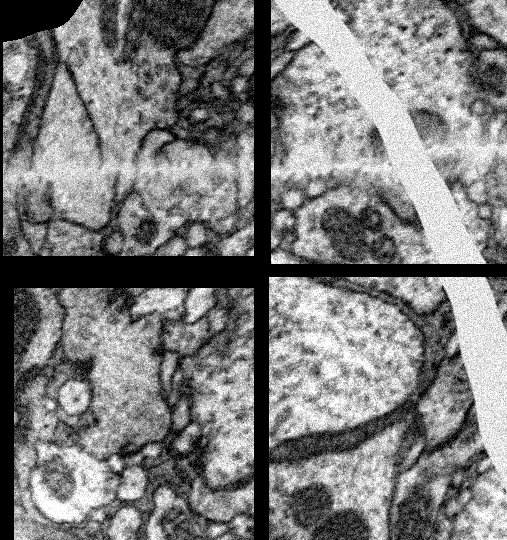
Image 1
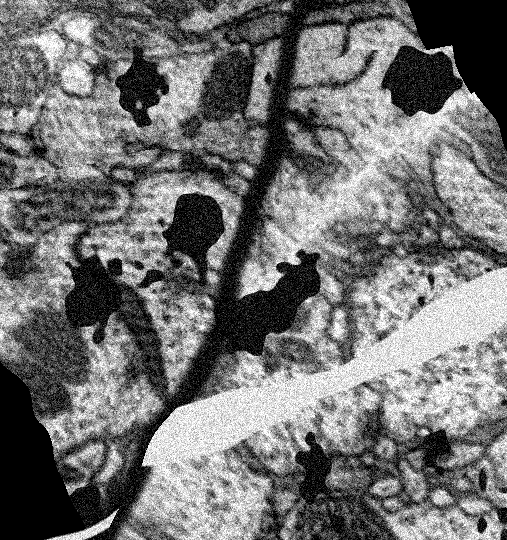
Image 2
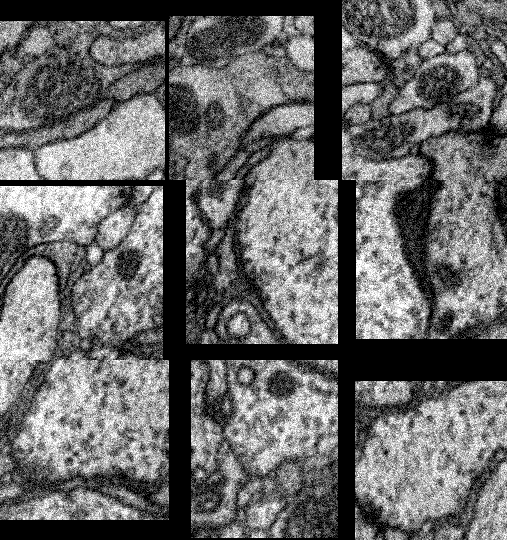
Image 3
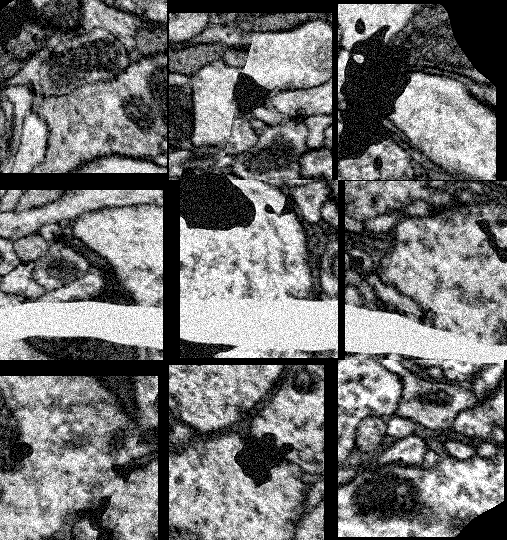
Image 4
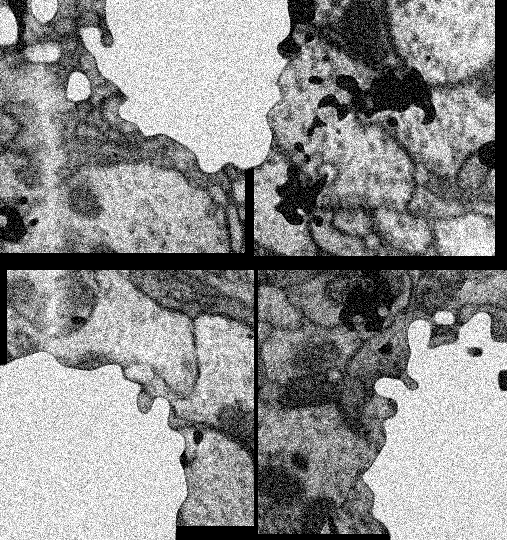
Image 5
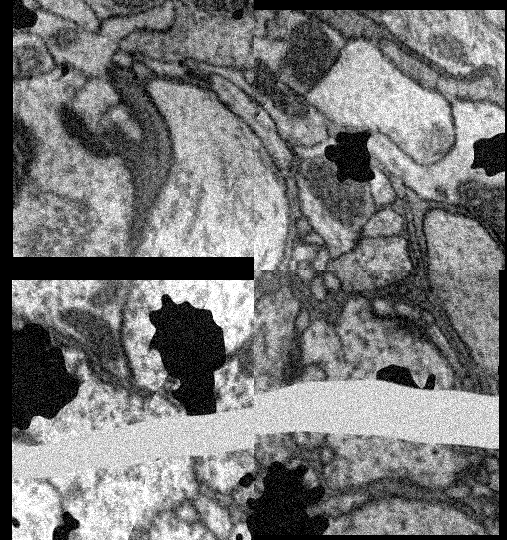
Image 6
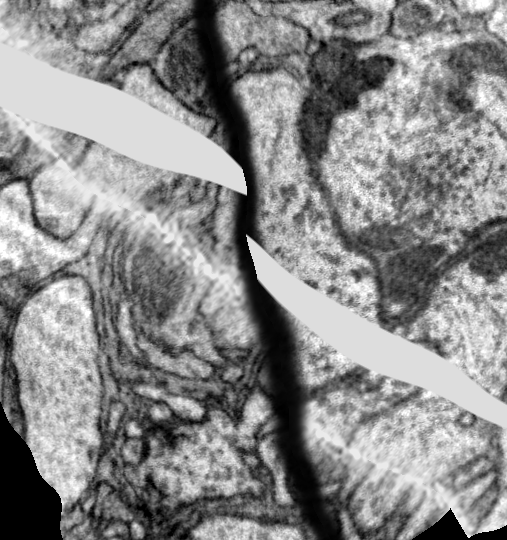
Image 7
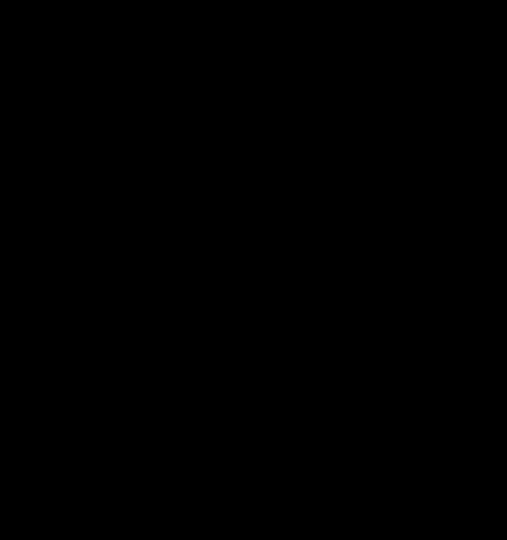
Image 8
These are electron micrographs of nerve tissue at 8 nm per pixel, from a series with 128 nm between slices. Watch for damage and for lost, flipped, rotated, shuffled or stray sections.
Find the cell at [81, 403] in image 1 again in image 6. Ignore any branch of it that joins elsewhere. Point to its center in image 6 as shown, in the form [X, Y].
[69, 44]

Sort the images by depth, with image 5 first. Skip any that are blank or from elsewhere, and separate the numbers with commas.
5, 7, 6, 4, 3, 2, 1

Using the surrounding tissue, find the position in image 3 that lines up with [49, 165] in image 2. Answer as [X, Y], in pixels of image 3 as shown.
[385, 97]

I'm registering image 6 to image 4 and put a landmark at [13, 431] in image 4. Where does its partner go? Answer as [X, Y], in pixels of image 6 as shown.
[20, 209]

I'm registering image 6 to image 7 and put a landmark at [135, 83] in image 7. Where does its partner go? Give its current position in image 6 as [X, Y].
[359, 44]

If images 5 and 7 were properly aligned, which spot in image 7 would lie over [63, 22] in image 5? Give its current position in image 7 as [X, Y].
[235, 356]

